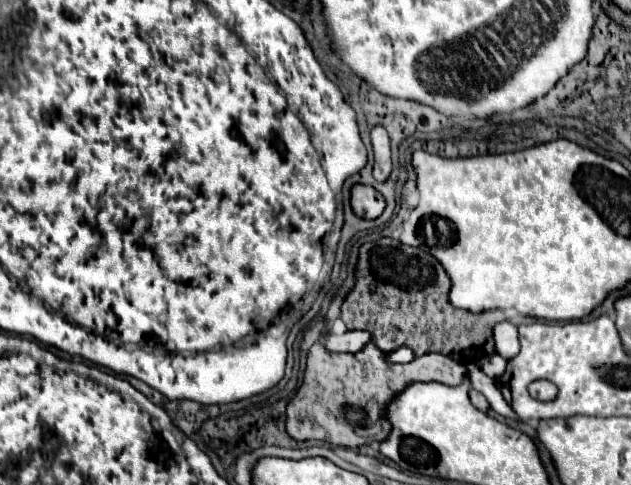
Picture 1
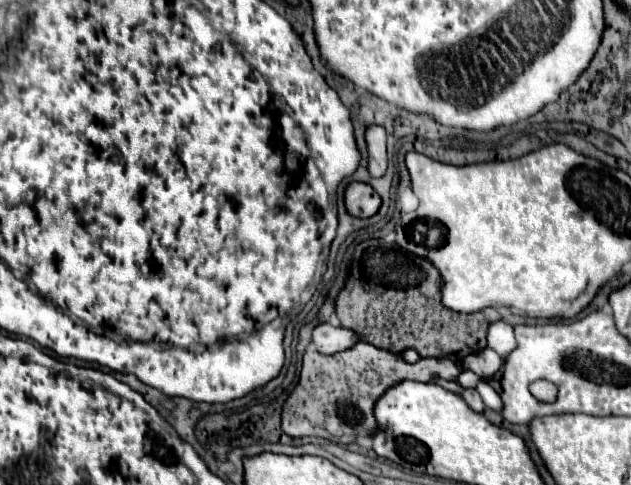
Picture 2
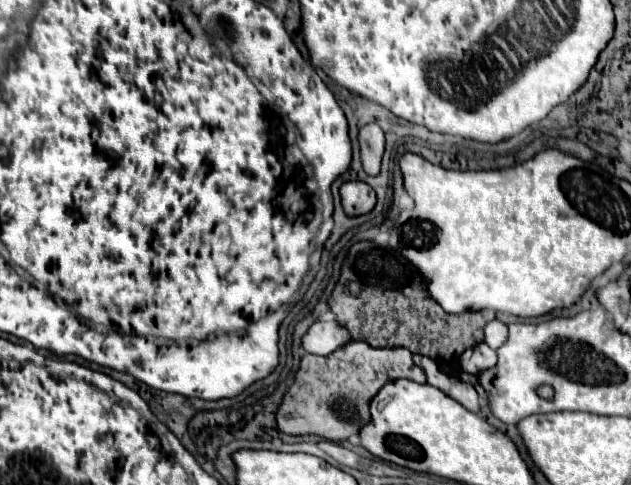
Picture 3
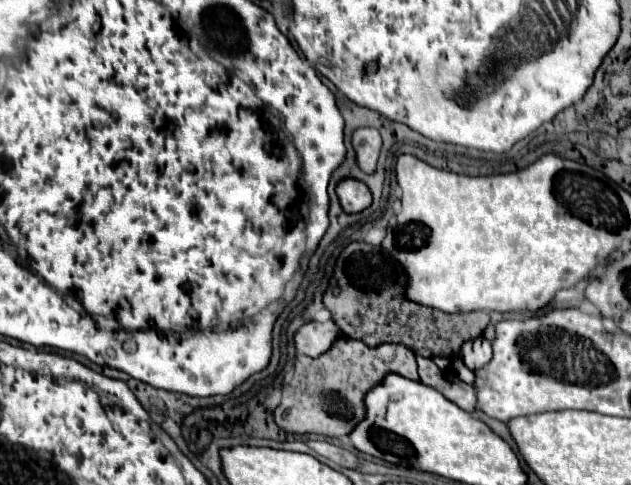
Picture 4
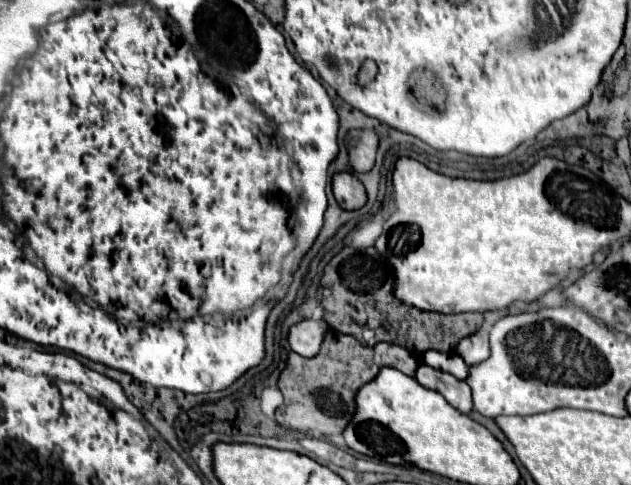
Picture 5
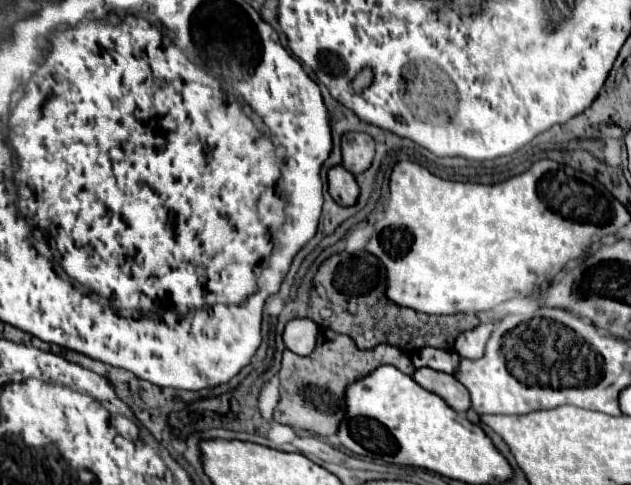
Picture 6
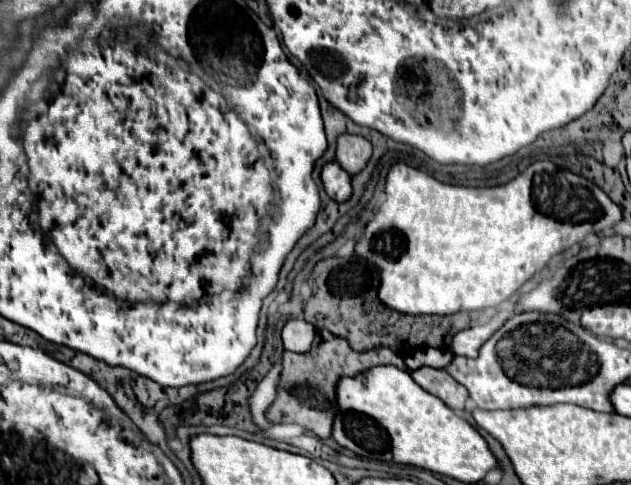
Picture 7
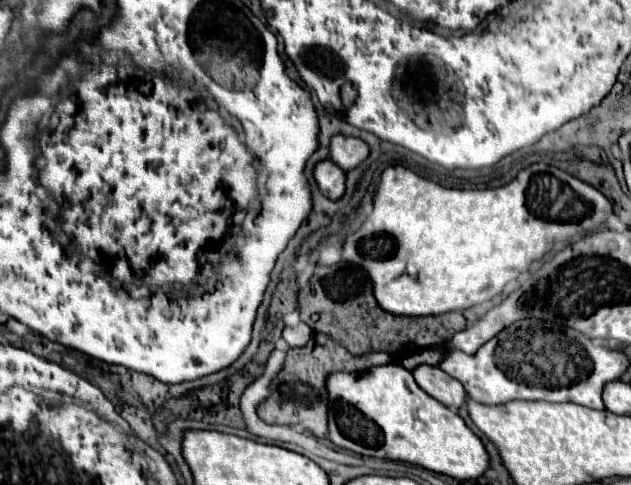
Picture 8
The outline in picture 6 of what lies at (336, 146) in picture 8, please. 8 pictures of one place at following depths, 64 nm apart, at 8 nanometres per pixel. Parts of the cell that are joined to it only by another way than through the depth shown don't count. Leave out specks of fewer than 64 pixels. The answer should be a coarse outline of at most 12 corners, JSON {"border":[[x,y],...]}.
{"border":[[342,136],[342,166],[362,174],[374,158],[374,140]]}

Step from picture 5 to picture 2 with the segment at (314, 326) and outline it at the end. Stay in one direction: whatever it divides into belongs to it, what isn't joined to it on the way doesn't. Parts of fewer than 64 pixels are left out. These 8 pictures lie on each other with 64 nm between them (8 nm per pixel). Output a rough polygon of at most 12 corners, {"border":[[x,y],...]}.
{"border":[[318,324],[312,346],[320,354],[352,348],[358,336],[346,328]]}

